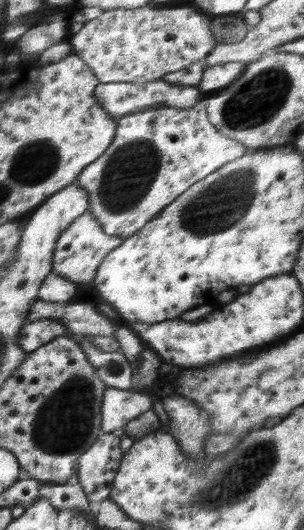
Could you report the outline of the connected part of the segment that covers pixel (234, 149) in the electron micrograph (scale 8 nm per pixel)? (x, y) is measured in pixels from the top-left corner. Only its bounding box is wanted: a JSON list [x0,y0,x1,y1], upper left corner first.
[76,100,251,239]

